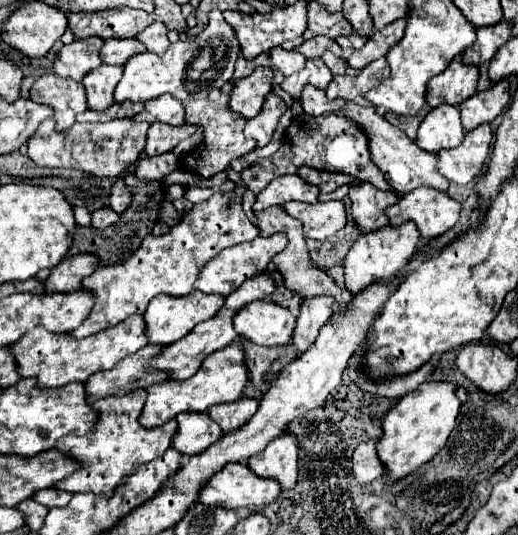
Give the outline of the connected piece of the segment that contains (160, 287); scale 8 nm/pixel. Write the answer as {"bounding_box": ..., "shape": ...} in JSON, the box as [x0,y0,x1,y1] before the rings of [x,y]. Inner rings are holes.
{"bounding_box":[70,187,260,339],"shape":[[[236,187],[228,193],[214,193],[208,201],[194,205],[192,211],[186,213],[168,235],[150,235],[146,241],[142,241],[142,247],[120,265],[112,265],[110,269],[96,269],[90,277],[84,277],[82,289],[92,291],[96,299],[88,319],[70,331],[70,335],[82,339],[106,327],[114,327],[130,315],[142,315],[150,299],[160,293],[170,297],[188,295],[194,289],[198,271],[206,261],[216,257],[226,247],[252,241],[260,235],[260,231],[242,211],[242,195],[244,187]]]}

